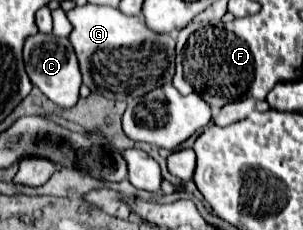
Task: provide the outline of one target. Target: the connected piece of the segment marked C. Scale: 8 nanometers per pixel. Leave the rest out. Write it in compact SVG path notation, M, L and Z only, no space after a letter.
M37 33L25 41L23 57L25 57L25 69L27 69L31 83L35 87L39 87L45 97L49 97L59 107L73 107L79 101L79 89L81 89L83 81L81 81L77 55L75 55L69 39Z

